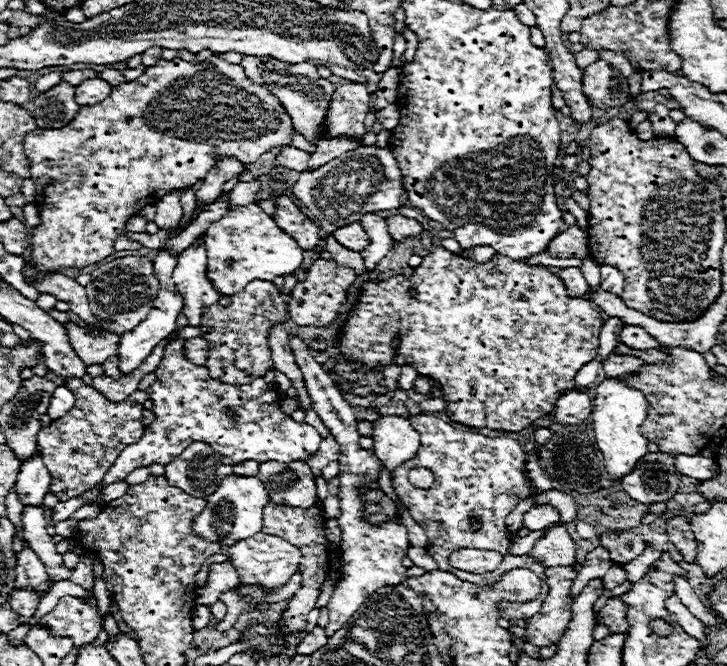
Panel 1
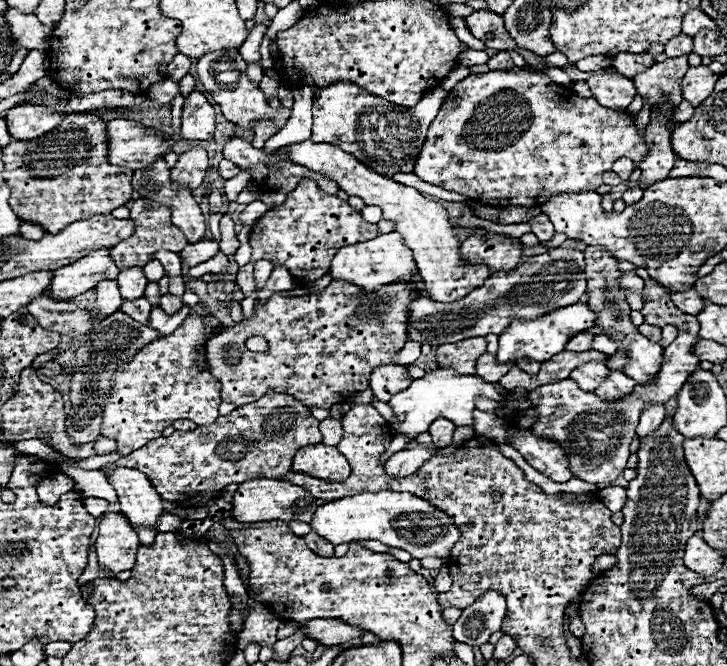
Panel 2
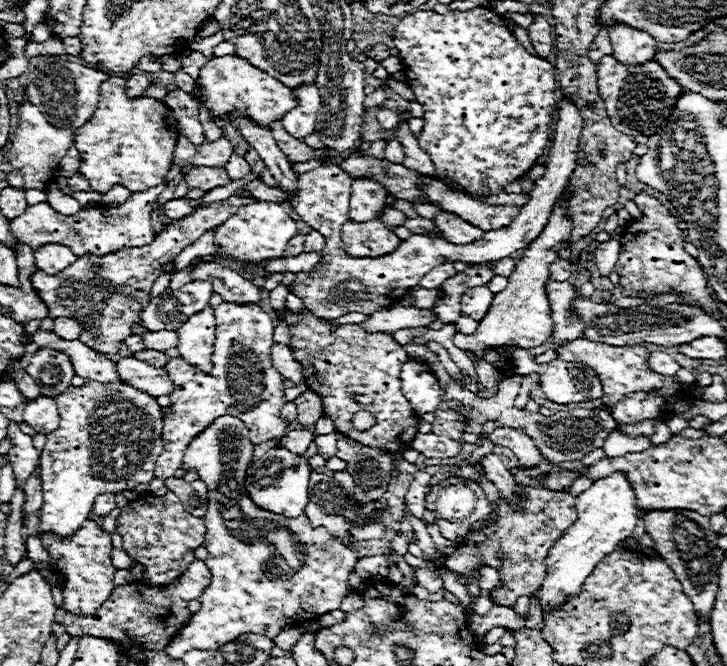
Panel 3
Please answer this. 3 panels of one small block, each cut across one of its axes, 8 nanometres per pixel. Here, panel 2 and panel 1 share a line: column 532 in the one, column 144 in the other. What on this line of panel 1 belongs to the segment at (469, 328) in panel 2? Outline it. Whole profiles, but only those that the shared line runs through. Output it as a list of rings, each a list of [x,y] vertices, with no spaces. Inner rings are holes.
[[[124,256],[108,262],[100,262],[92,270],[92,282],[86,286],[86,296],[92,314],[104,332],[124,334],[136,328],[150,312],[154,298],[158,296],[160,282],[154,274],[152,262],[146,256]]]

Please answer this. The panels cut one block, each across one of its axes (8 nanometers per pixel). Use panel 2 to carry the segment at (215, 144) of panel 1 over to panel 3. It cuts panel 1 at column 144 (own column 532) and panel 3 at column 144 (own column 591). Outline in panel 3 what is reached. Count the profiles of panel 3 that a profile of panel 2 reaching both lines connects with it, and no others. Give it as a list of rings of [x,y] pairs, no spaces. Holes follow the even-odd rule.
[[[108,78],[102,86],[100,86],[100,102],[96,112],[90,116],[88,124],[84,124],[82,128],[76,130],[74,136],[74,146],[80,152],[80,174],[88,180],[90,188],[94,192],[106,194],[112,186],[122,184],[124,188],[128,188],[130,192],[144,192],[152,186],[158,186],[166,180],[166,174],[170,170],[170,162],[174,156],[174,148],[176,148],[176,116],[174,112],[160,100],[154,98],[138,98],[132,100],[126,96],[124,92],[126,82],[124,78]],[[156,122],[164,122],[164,128],[156,128]]]

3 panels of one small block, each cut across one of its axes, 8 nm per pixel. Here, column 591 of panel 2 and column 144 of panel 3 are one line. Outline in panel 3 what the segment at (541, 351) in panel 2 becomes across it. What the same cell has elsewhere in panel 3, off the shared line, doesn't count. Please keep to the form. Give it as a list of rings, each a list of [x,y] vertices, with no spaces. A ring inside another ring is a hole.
[[[188,282],[178,290],[166,290],[158,298],[152,298],[140,314],[140,324],[150,332],[178,330],[192,314],[200,312],[212,296],[210,282]]]

